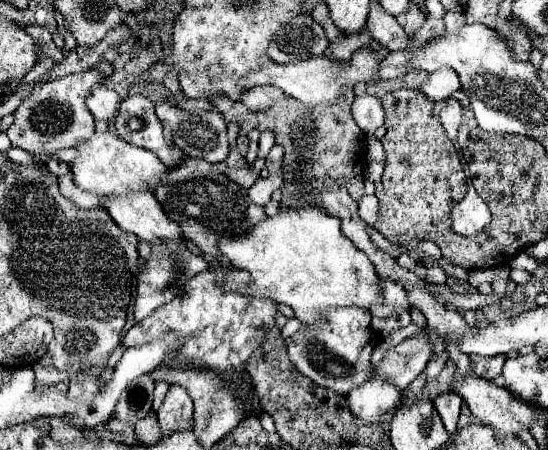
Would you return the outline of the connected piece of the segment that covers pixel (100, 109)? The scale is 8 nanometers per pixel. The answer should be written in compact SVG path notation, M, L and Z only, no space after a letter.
M98 85L94 87L88 97L86 97L86 105L90 109L90 113L94 115L94 119L100 121L112 121L118 115L118 107L120 107L120 97L114 89Z

